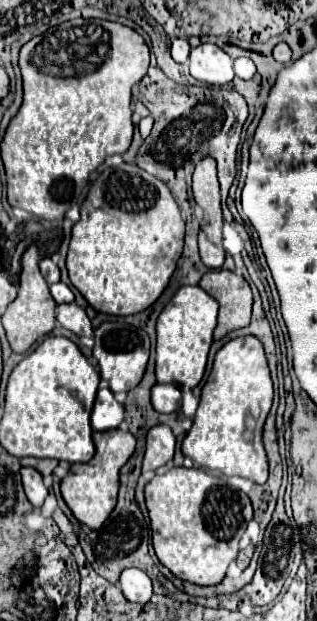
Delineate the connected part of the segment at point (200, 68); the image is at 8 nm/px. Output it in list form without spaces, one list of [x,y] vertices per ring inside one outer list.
[[[200,44],[190,52],[190,74],[206,84],[228,84],[234,78],[232,58],[216,44]]]

